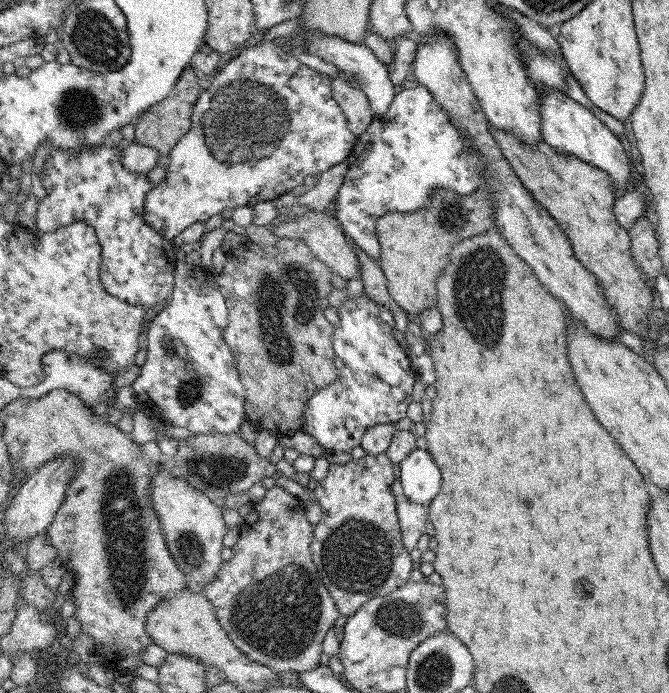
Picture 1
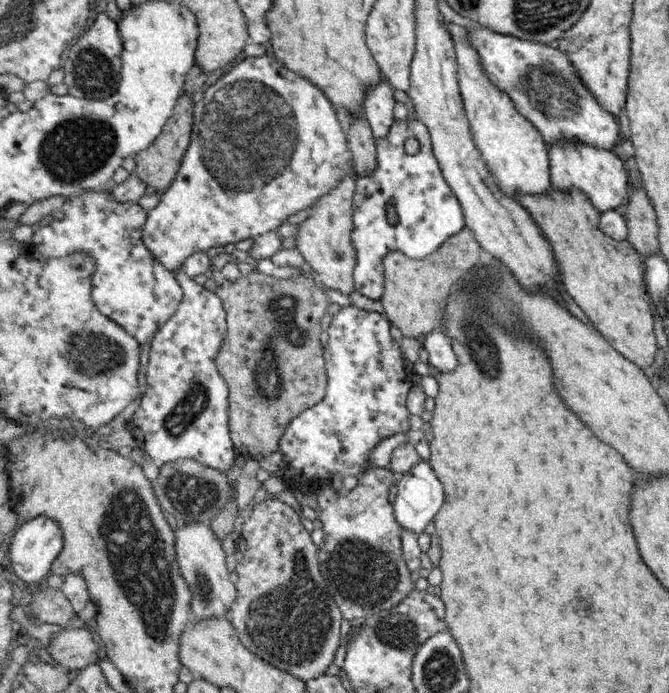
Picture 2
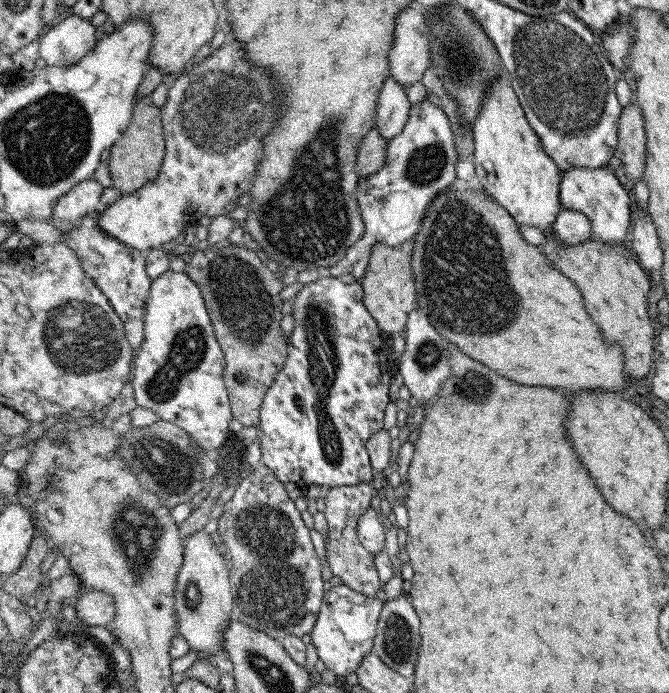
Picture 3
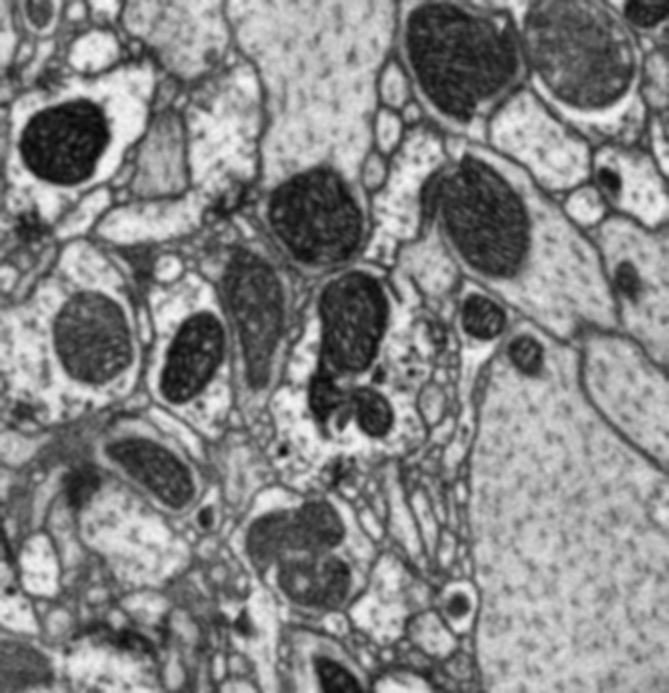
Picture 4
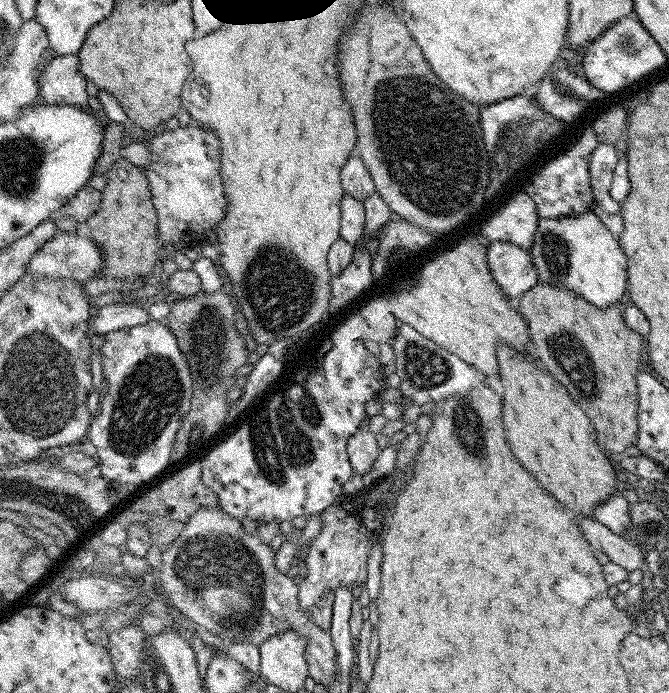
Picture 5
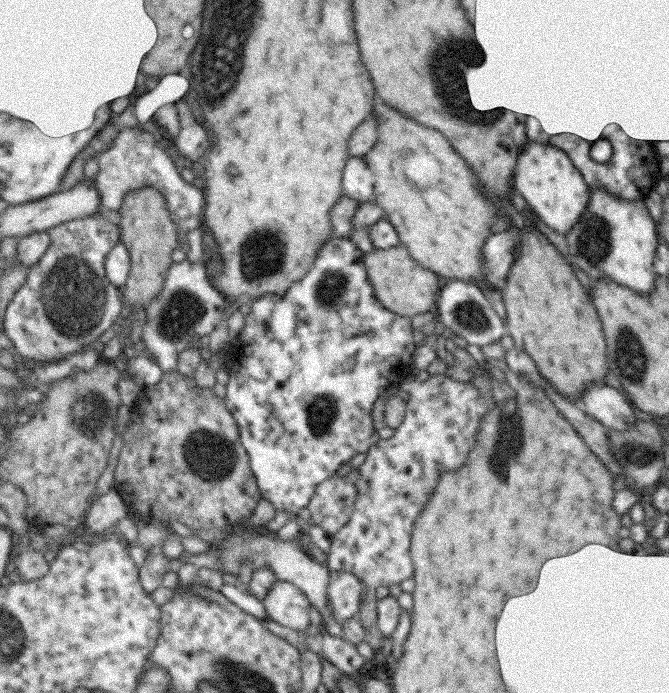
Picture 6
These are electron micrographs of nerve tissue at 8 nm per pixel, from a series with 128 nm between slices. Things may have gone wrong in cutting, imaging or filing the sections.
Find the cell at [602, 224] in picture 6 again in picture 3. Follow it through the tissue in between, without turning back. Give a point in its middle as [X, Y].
[598, 192]

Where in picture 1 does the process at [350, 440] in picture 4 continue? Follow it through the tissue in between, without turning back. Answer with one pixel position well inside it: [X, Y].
[374, 386]

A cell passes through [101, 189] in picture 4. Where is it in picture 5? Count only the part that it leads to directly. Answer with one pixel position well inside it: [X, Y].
[14, 264]

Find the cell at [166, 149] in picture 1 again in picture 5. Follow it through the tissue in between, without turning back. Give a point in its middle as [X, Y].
[126, 230]

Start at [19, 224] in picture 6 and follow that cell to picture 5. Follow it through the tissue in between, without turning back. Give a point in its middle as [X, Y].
[76, 257]

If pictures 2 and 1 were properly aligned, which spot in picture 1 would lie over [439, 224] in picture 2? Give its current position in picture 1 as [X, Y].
[437, 196]

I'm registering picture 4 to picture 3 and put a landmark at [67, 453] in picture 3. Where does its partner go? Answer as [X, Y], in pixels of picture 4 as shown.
[88, 462]

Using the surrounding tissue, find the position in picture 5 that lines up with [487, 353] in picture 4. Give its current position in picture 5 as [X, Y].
[422, 403]

